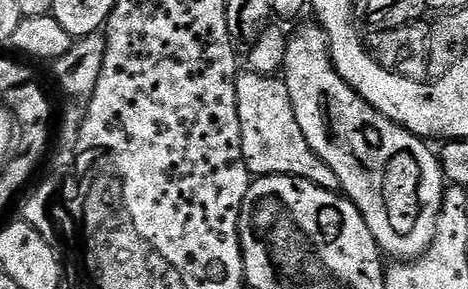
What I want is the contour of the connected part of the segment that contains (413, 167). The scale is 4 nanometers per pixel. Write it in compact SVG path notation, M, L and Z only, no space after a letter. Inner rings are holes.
M310 21L295 32L290 32L285 49L285 65L281 75L287 84L287 92L305 133L305 141L337 173L337 181L342 194L350 199L353 205L365 217L365 225L373 233L379 250L384 256L395 261L410 261L424 255L437 233L437 217L441 213L445 180L439 164L439 156L430 151L428 144L412 131L397 126L379 111L373 109L355 92L352 87L335 71L331 60L331 46L327 44L327 34L318 22Z

